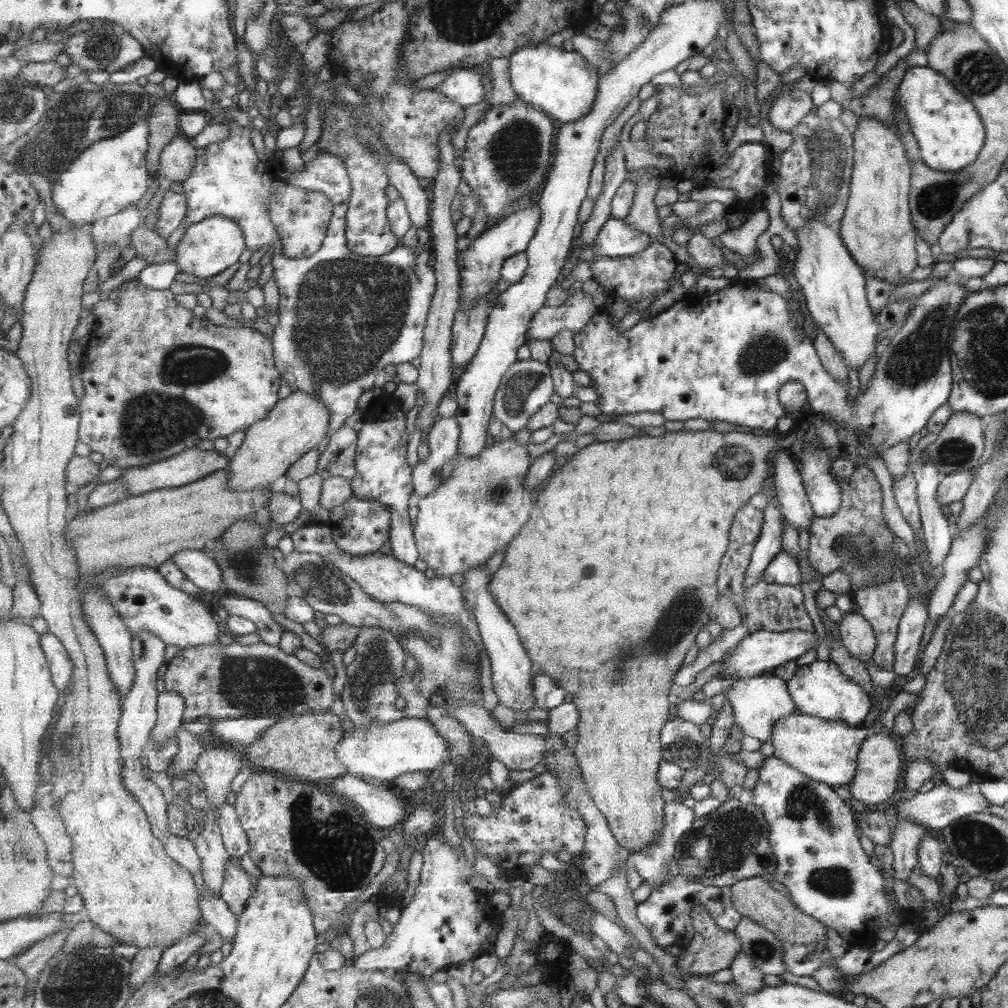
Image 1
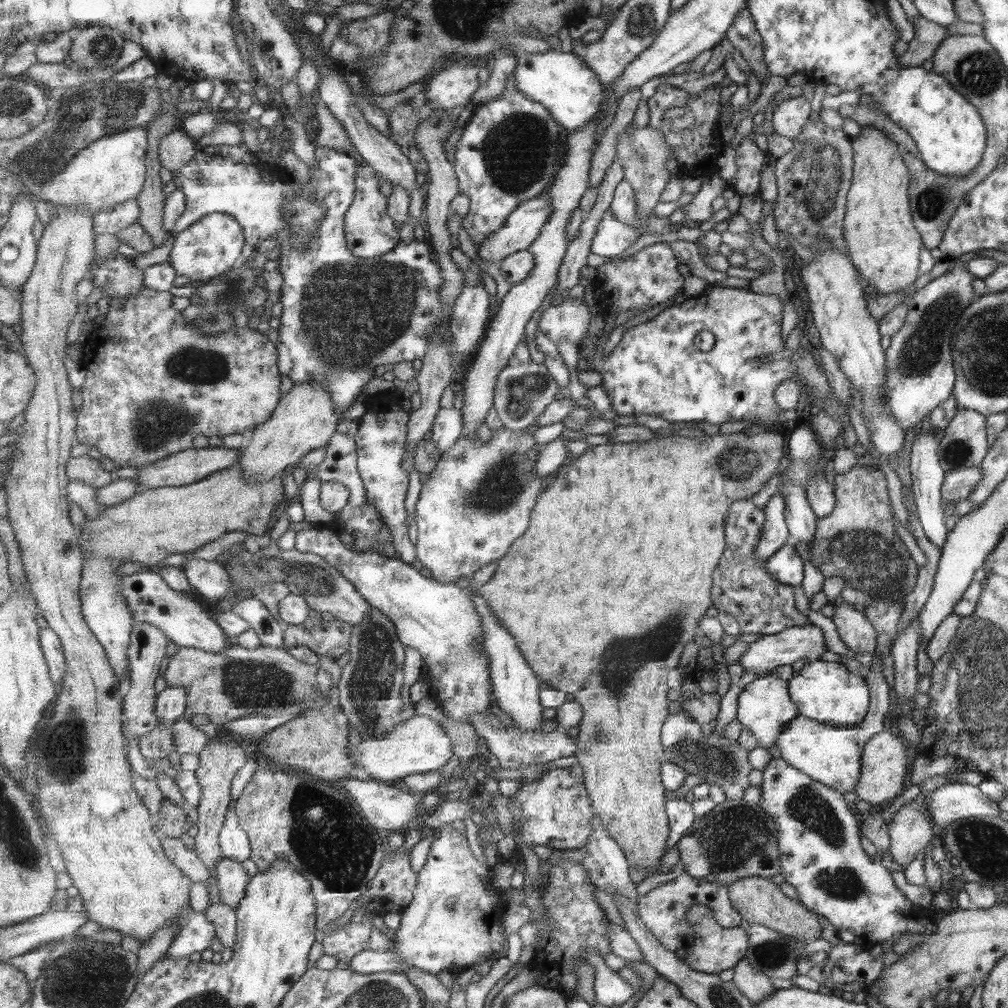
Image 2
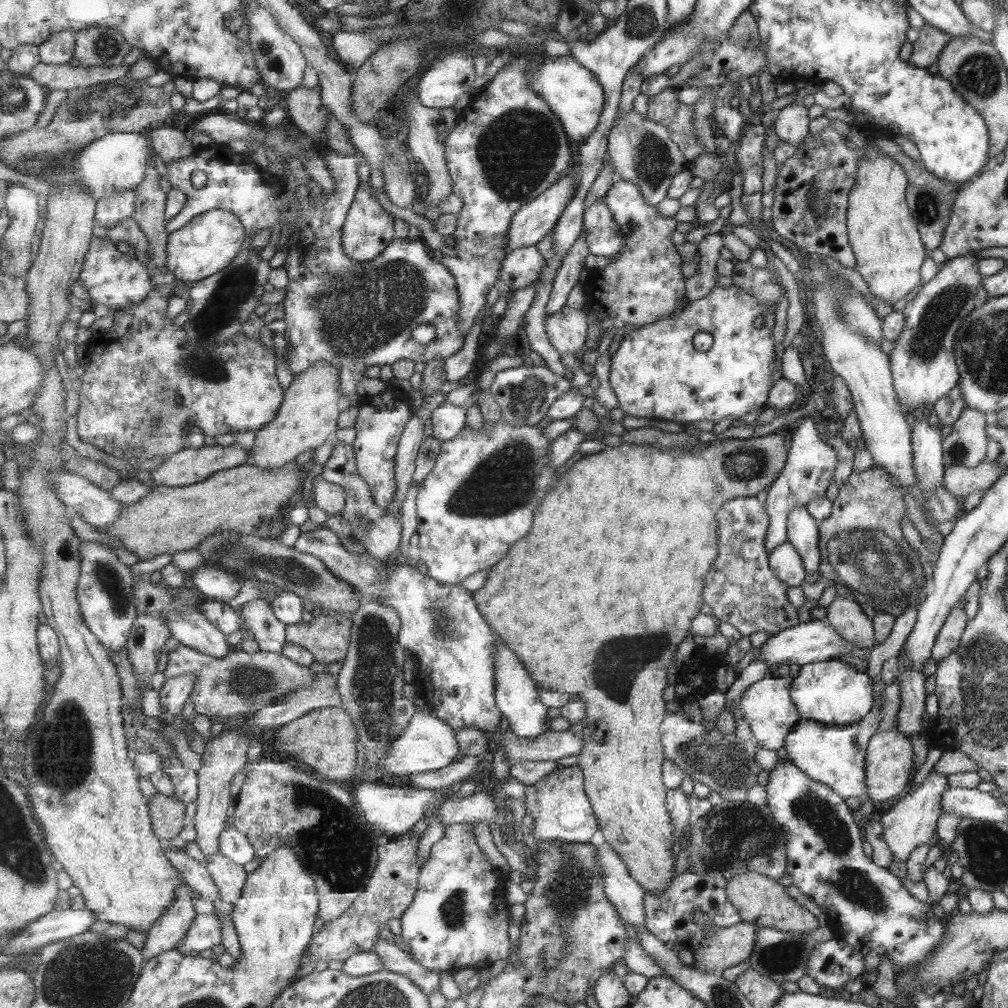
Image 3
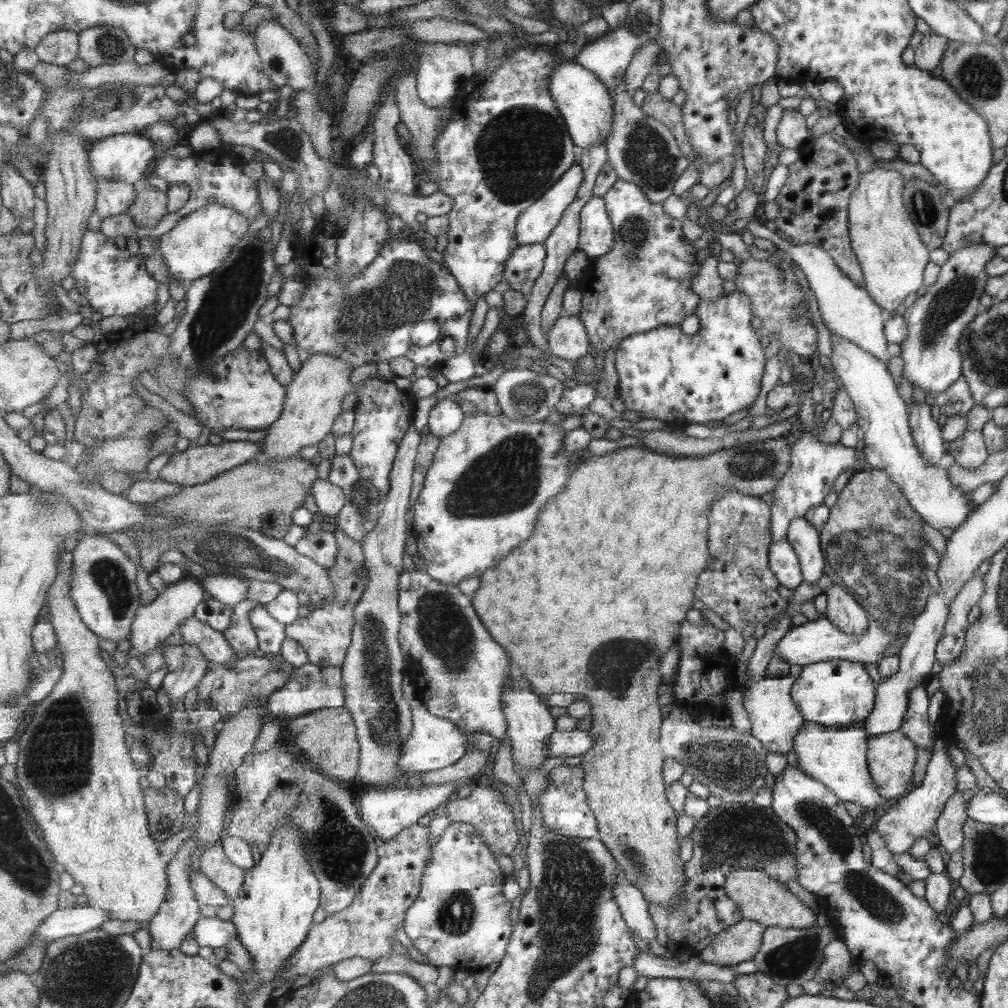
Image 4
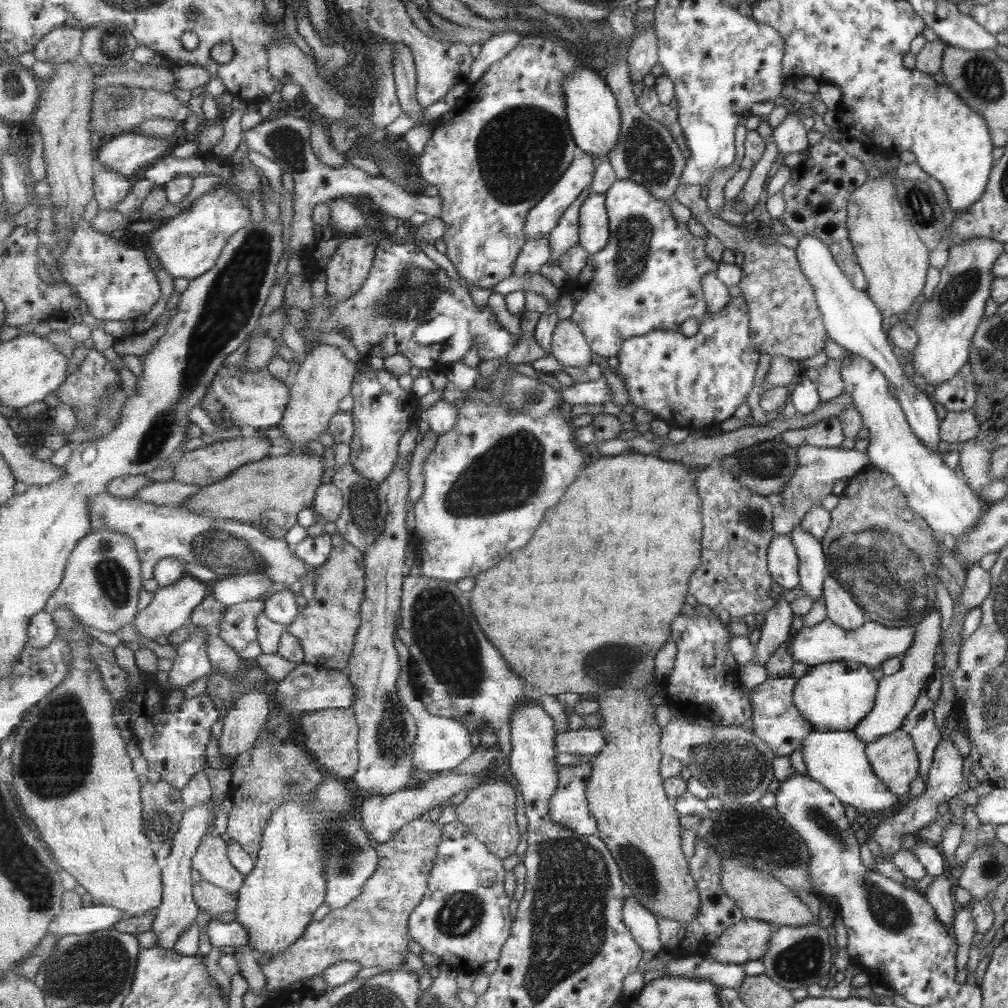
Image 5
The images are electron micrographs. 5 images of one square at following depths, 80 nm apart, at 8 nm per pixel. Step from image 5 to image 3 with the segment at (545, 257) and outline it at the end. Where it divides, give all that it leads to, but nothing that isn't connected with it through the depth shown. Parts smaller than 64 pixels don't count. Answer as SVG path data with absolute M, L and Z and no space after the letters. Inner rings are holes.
M536 246L518 248L503 260L500 278L511 291L516 291L527 288L539 280L545 268L546 261L539 248Z

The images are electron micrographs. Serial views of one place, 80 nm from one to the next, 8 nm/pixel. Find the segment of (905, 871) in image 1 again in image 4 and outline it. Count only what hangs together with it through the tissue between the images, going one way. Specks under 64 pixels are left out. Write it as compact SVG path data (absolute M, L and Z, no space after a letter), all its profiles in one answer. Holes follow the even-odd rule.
M937 737L919 786L911 789L907 796L901 797L901 800L897 800L876 823L875 831L885 841L887 850L895 856L907 852L917 838L930 838L930 835L933 833L934 824L943 810L945 801L956 792L956 769L948 759L947 749L948 746L944 739Z

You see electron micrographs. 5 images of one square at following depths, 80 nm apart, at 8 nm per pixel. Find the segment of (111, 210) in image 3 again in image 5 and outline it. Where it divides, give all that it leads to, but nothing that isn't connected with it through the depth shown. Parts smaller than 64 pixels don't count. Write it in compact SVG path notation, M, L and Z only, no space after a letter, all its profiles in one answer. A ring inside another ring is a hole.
M97 162L96 175L96 200L99 210L115 209L119 202L123 202L133 188L133 181L127 176L117 174L114 170L109 170Z

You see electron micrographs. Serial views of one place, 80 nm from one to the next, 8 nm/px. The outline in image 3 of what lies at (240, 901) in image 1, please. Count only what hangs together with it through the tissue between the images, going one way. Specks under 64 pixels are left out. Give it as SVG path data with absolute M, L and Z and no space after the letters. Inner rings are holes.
M221 853L207 857L205 863L219 887L221 899L235 906L244 895L244 888L248 883L250 873L245 872L243 865L233 862Z

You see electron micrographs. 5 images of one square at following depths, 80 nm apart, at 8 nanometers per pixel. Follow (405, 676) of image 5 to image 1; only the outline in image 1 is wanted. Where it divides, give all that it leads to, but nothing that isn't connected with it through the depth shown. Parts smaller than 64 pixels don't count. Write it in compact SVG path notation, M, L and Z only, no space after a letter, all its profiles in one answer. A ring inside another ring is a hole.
M407 718L392 723L373 723L368 727L357 727L344 734L344 739L336 746L337 757L347 767L348 774L356 775L364 780L378 779L385 784L391 784L396 778L410 772L429 773L437 766L449 761L449 744L440 735L439 729L429 718Z

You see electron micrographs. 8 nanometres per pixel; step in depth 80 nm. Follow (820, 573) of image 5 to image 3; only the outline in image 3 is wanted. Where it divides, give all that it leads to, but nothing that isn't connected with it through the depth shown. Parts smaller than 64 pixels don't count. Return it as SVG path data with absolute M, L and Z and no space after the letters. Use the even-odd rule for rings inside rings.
M806 506L793 508L786 518L786 542L793 546L803 561L807 573L818 574L820 561L818 526L816 520L805 510Z

